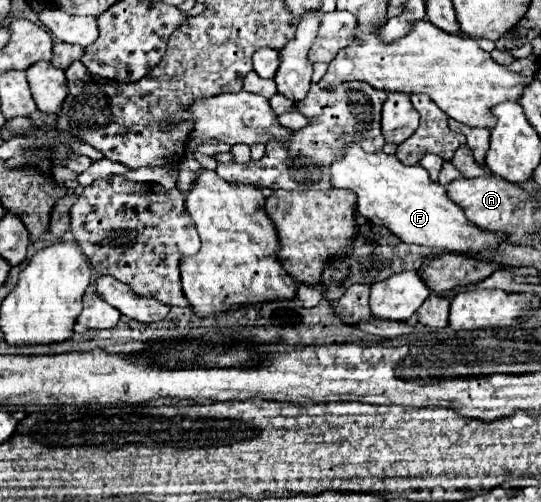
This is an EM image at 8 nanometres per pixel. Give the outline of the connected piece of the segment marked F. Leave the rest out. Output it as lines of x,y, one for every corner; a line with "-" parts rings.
349,144
345,148
345,156
337,160
337,164
331,164
331,180
335,188
345,188
357,194
357,212
365,216
369,222
389,228
399,240
407,244
419,244
427,248
439,248
443,252
461,252
467,256
475,256
479,252
493,252
499,248
499,244
509,242
509,236
505,232
489,232
477,228
473,222
469,222
463,214
463,210
447,196
447,188
439,182
433,182
429,174
419,166
405,166
395,156
387,156
385,152
365,152
359,144

